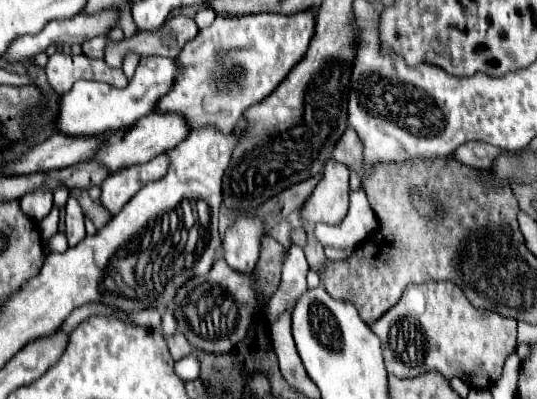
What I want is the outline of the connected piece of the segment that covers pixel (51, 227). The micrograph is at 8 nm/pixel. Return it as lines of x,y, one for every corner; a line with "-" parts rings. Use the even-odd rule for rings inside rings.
53,207
51,213
39,223
39,229
41,229
41,237
43,237
43,243
45,243
45,255
49,255
49,249
47,249
47,241
51,235
57,233
57,223
59,223
59,209

